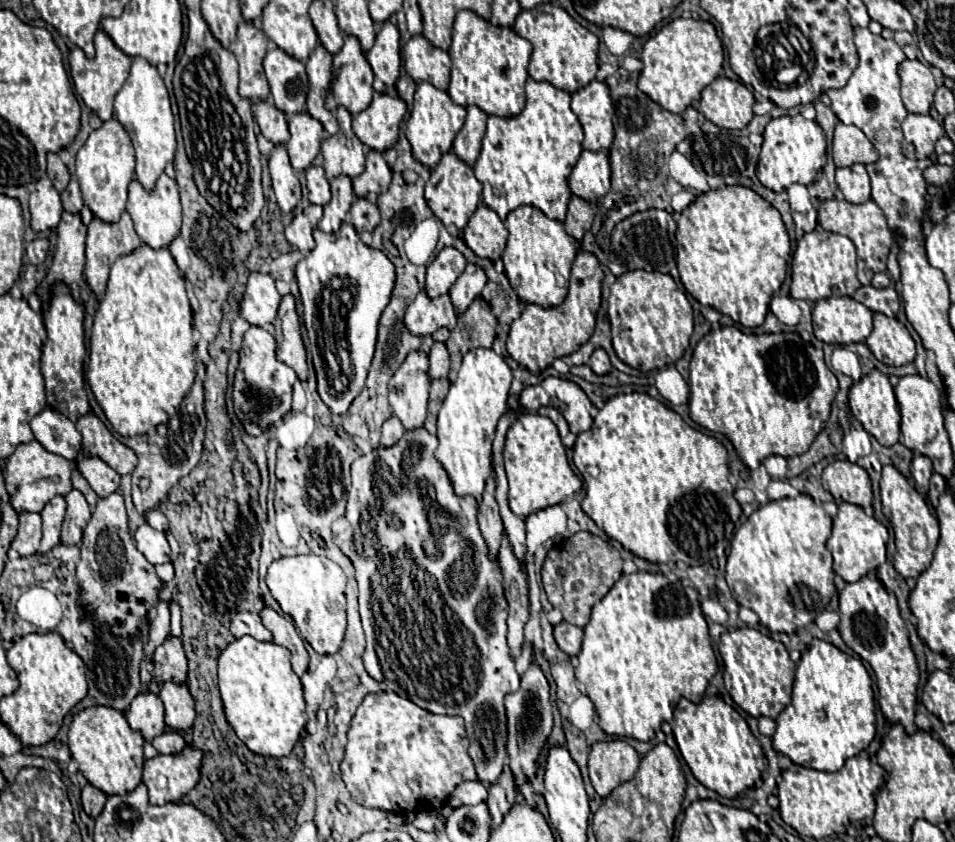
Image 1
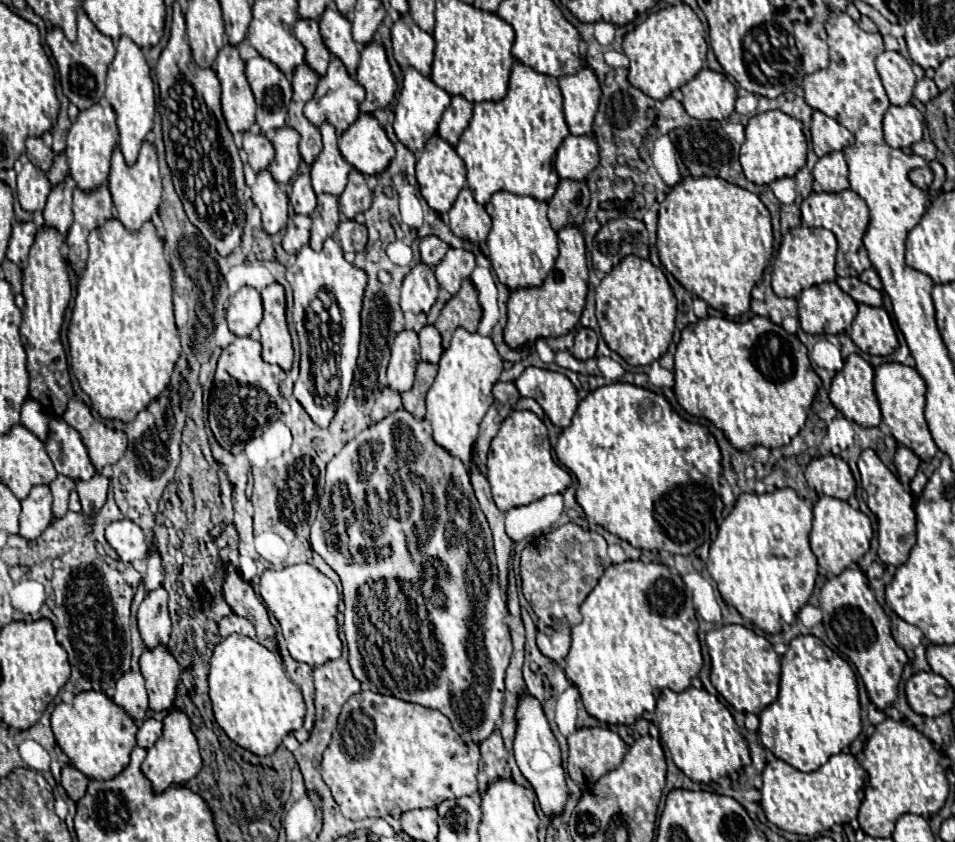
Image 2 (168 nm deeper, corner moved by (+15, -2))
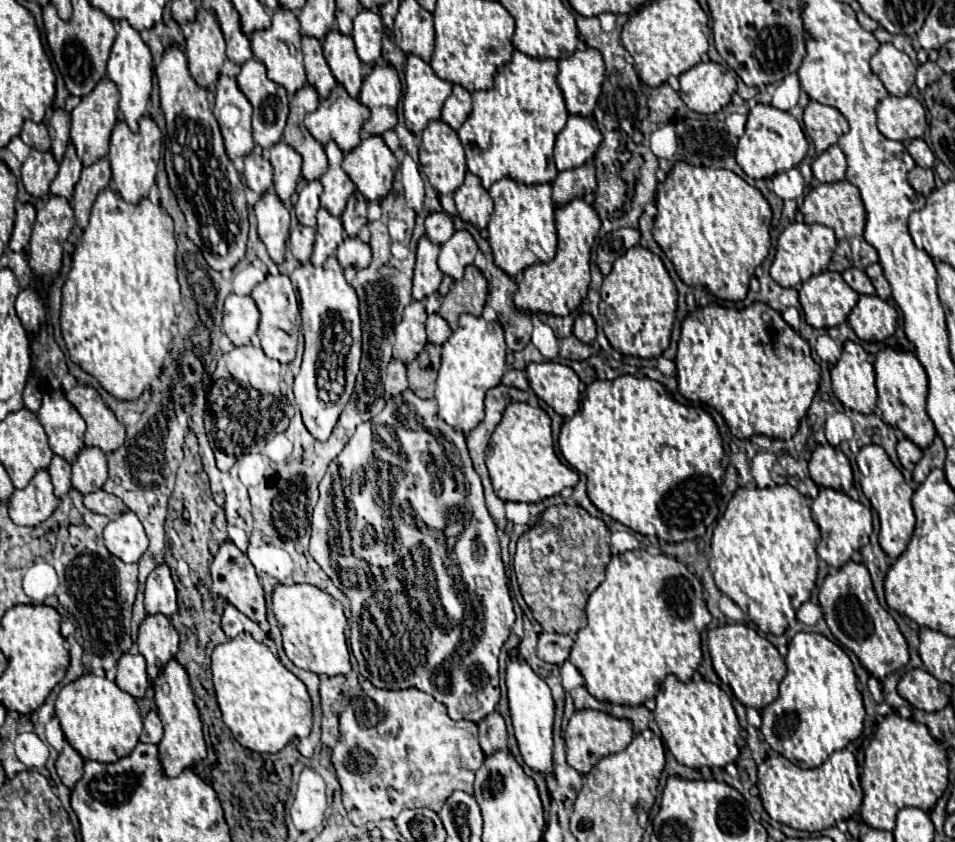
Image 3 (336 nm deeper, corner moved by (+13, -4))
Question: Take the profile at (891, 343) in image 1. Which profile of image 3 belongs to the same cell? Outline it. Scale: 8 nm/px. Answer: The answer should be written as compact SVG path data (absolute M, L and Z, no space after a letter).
M860 296L858 304L848 314L848 324L860 340L882 342L894 334L898 312L878 296Z

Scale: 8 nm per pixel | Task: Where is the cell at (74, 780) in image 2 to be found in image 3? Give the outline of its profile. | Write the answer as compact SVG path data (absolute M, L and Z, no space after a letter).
M64 742L64 750L56 760L56 772L68 788L74 788L74 784L82 778L84 758L68 742Z

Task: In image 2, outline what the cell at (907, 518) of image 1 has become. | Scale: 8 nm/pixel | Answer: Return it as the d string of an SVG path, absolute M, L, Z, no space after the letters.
M864 450L858 460L858 468L862 474L864 500L868 508L878 518L878 556L884 564L900 566L906 562L912 546L916 544L916 512L914 512L914 496L912 492L880 462L880 458L872 450Z

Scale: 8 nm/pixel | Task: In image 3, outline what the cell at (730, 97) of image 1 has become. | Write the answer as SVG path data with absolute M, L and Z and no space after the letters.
M700 62L680 74L680 98L700 114L720 112L736 90L736 78L724 64Z

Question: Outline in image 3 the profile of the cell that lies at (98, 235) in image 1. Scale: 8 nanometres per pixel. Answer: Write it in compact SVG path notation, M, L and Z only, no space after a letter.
M106 158L96 160L94 164L82 168L80 180L74 188L74 214L80 228L88 224L94 198L100 190L104 190L110 184L110 178L112 174L110 174L110 164Z

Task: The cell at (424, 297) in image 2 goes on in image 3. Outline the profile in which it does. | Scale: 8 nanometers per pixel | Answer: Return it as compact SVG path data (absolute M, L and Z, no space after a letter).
M422 236L418 240L416 266L414 266L414 288L412 288L414 300L422 300L428 294L436 292L442 282L444 274L440 272L440 268L436 264L438 250L440 250L440 246L434 244L428 236Z

